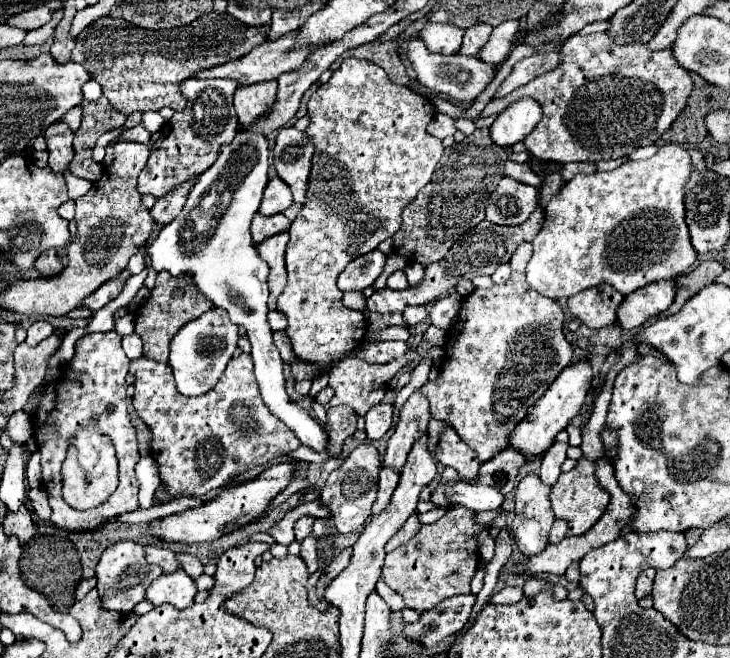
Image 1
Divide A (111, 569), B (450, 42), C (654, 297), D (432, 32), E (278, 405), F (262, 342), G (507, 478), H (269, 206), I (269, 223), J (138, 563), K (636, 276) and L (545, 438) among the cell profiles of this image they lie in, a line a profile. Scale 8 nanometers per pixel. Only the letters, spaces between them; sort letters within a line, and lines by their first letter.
A J
B D
C
E F
G
H
I
K
L

